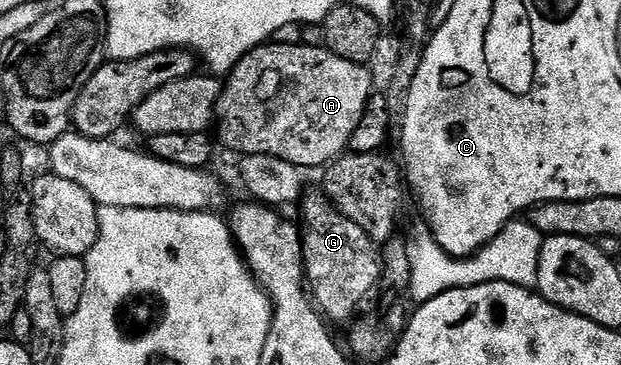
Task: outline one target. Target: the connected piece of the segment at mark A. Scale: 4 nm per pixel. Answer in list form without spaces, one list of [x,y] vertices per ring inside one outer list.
[[[278,41],[257,46],[229,71],[227,78],[230,79],[225,79],[218,101],[217,141],[235,150],[238,156],[280,156],[280,160],[288,160],[288,164],[325,168],[347,153],[352,132],[356,132],[356,124],[360,124],[360,116],[364,116],[364,108],[375,89],[374,82],[363,63],[344,60],[344,56],[336,56],[325,45],[293,46],[290,42]]]

